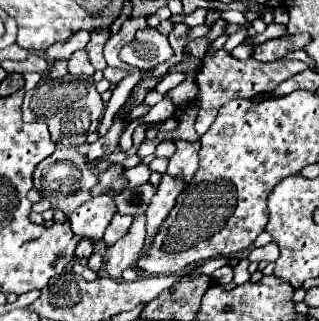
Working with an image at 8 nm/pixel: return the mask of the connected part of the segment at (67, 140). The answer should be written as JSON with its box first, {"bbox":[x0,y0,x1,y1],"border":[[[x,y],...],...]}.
{"bbox":[23,74,105,148],"border":[[[67,74],[57,80],[43,78],[35,90],[29,90],[23,100],[23,122],[45,122],[51,132],[51,140],[55,144],[63,144],[67,148],[81,148],[87,144],[87,134],[95,132],[101,120],[105,104],[101,102],[101,94],[95,88],[95,80],[91,76],[73,76]]]}

